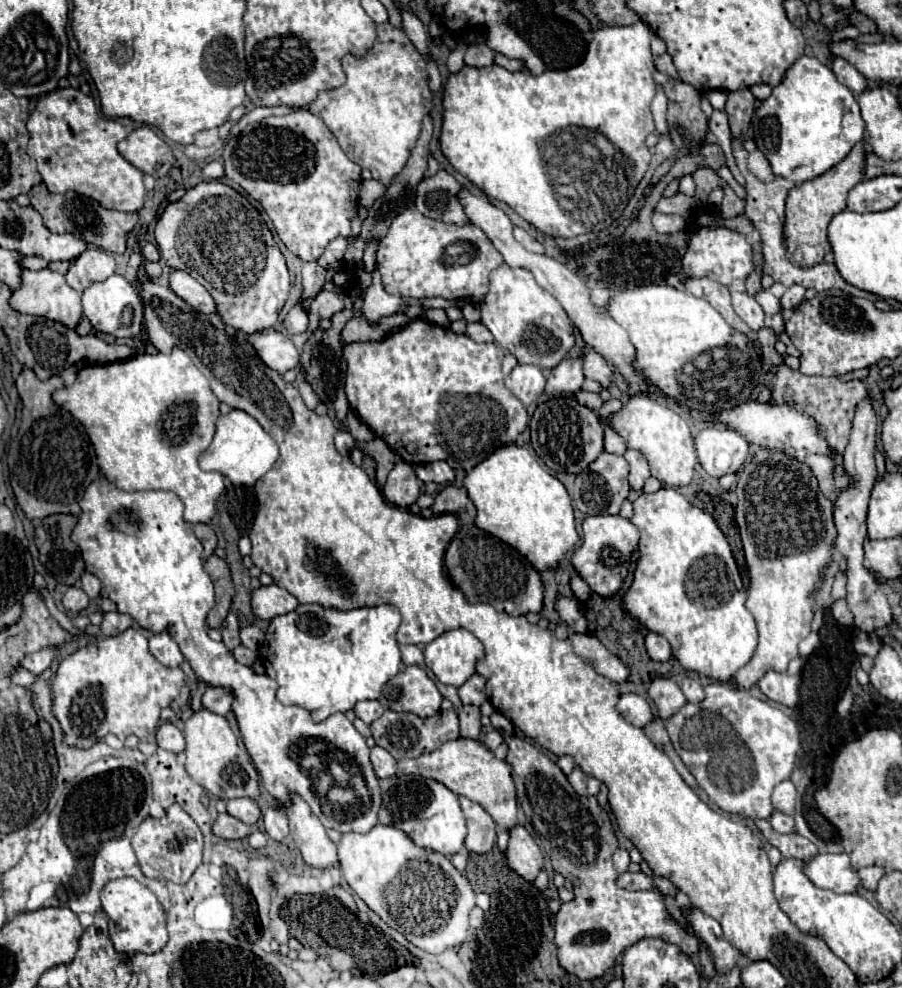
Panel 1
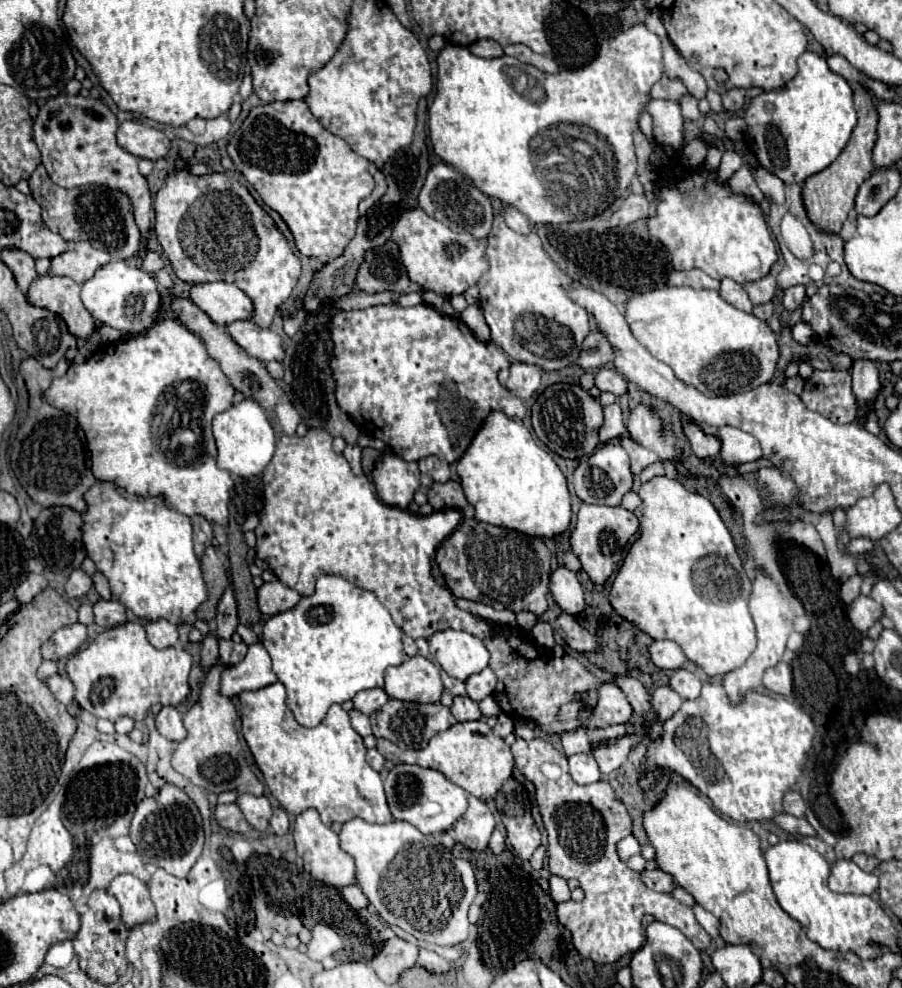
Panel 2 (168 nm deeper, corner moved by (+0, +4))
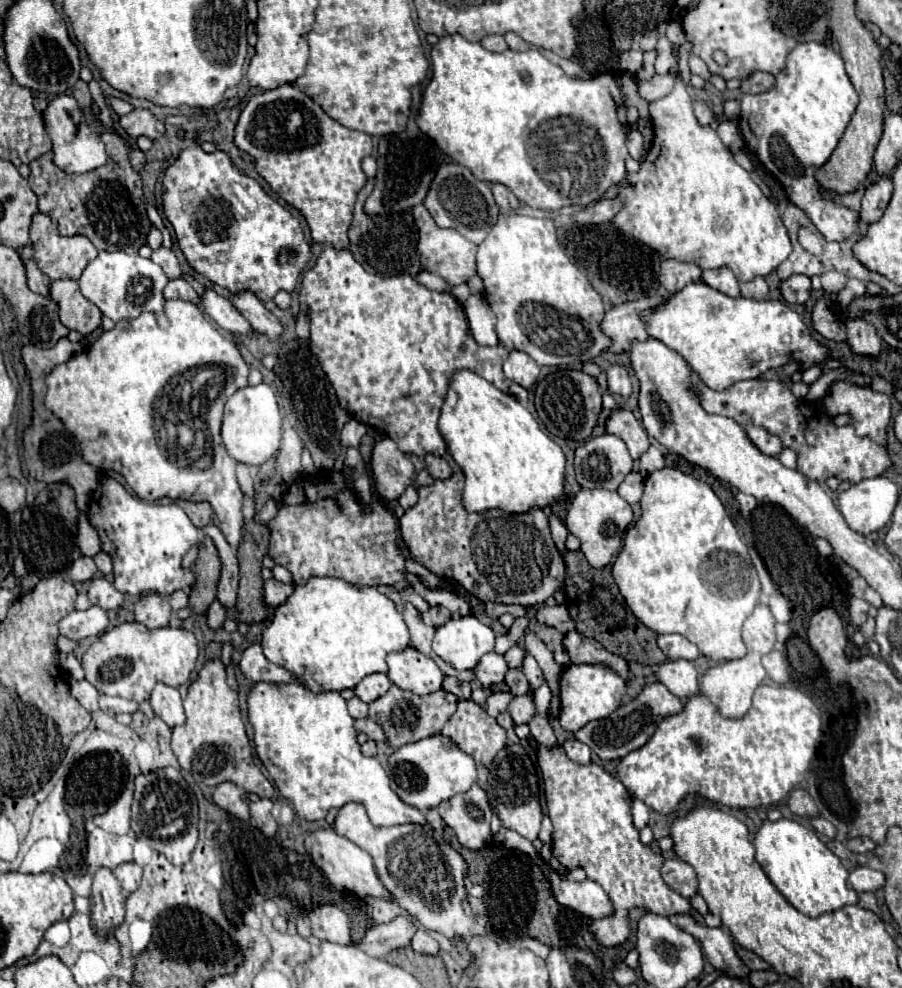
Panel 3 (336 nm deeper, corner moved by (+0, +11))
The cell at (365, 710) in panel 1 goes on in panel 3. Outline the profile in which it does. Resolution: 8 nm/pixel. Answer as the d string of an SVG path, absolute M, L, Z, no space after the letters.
M371 674L371 676L365 676L355 686L355 696L369 704L369 702L377 700L379 696L383 696L389 690L389 686L391 686L391 682L389 682L387 674Z

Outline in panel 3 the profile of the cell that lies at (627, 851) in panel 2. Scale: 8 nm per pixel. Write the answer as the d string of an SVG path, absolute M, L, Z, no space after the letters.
M633 800L631 812L633 812L633 824L635 824L635 828L637 830L645 828L647 826L647 820L649 820L649 808L641 800Z

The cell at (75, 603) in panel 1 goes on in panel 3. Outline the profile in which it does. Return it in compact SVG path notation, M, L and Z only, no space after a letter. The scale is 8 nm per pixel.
M81 556L79 560L75 560L69 570L71 582L85 582L85 580L91 580L95 574L97 574L97 566L93 558L87 558L87 556Z

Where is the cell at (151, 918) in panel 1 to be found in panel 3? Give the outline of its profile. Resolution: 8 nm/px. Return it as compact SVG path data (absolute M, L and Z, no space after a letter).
M127 862L127 864L121 864L119 868L113 870L115 878L121 882L125 894L133 894L139 884L141 884L141 874L143 874L143 868L133 864L133 862Z

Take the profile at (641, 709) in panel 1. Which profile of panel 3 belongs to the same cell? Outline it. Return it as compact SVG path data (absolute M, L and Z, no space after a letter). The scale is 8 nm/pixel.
M581 664L581 666L567 666L561 674L561 718L559 724L567 732L575 732L581 726L585 726L589 720L599 720L607 718L615 708L621 706L621 700L625 696L625 680L613 674L609 668L603 666L591 666L591 664Z

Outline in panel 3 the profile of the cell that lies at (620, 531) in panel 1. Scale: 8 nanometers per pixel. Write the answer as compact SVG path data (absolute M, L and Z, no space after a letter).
M581 488L573 498L565 524L567 530L581 540L581 552L593 568L605 568L613 554L621 548L627 526L633 522L631 506L617 494L609 490L585 490Z

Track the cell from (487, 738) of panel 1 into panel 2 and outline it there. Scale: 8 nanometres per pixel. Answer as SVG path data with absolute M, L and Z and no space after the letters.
M501 713L501 715L497 717L497 725L493 727L493 731L495 731L495 735L499 735L499 737L507 737L509 733L513 733L513 719L511 719L509 715Z

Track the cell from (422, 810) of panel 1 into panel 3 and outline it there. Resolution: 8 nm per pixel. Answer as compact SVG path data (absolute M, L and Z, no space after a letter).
M439 734L413 744L405 744L395 750L389 756L389 772L391 788L395 790L395 794L405 804L419 808L421 812L437 808L443 800L449 800L459 792L467 792L467 788L471 788L471 784L477 780L477 768L473 758L463 754Z

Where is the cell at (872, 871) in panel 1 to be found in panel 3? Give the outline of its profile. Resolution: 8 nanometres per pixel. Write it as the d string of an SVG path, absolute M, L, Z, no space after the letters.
M851 838L847 842L847 848L851 852L855 852L855 854L867 854L867 852L871 852L875 848L875 842L869 840L869 838Z

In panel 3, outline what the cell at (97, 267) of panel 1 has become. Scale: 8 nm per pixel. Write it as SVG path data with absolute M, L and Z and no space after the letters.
M37 212L33 216L33 222L31 222L31 242L33 242L33 248L35 248L35 256L33 260L37 262L37 266L41 268L43 274L47 274L51 280L57 280L57 278L79 278L83 268L97 256L97 248L91 244L91 240L87 240L85 236L71 236L71 238L63 238L57 234L57 228L55 228L55 222Z

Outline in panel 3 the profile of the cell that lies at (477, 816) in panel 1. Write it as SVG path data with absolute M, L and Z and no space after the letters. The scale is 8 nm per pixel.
M477 784L439 804L437 810L465 848L479 850L491 840L491 806L487 794Z

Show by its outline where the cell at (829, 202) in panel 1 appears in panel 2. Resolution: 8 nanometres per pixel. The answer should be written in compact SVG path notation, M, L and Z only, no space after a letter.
M857 85L853 91L853 101L857 109L857 125L853 129L853 135L847 147L827 169L811 175L803 185L803 201L805 201L807 213L811 221L823 231L841 231L841 225L847 219L847 213L855 207L855 195L857 195L859 185L875 169L873 159L871 159L871 151L877 141L877 121L879 121L877 111L875 111L875 99L863 85Z

